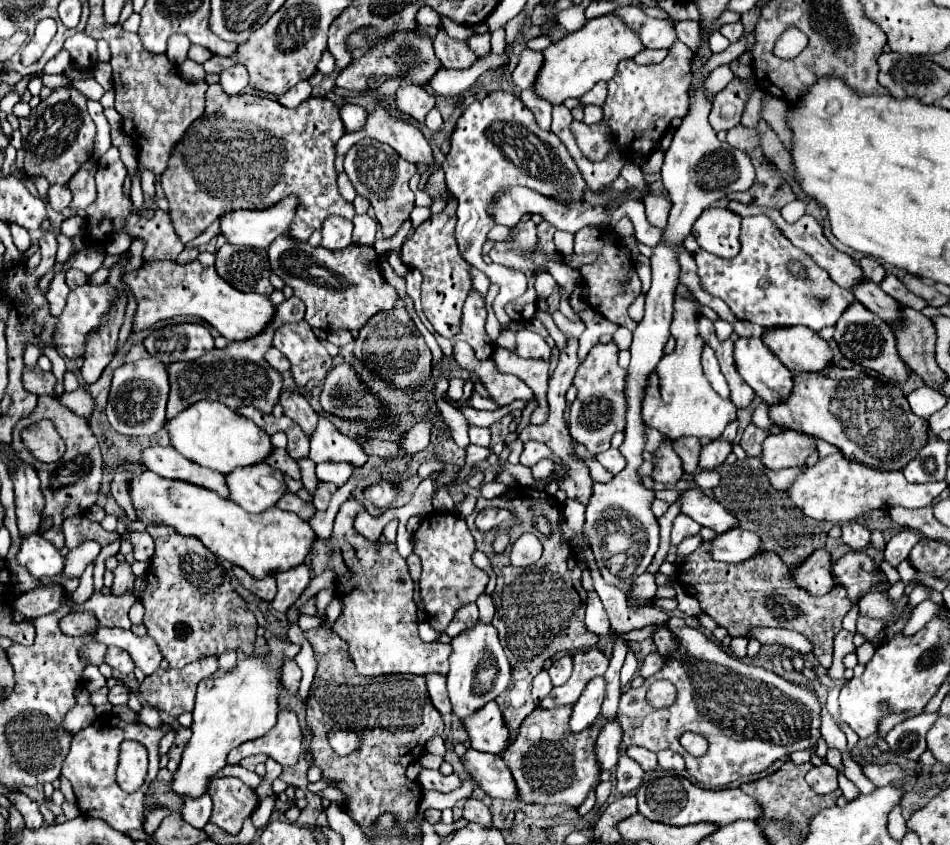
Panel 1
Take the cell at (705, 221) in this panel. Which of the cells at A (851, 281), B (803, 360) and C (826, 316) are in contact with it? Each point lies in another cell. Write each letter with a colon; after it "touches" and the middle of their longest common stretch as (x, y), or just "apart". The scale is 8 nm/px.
A: touches (733, 212)
B: apart
C: touches (727, 257)

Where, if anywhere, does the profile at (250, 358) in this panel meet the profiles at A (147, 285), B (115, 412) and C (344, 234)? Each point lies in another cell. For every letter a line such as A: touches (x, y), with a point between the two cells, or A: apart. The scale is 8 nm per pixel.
A: touches (257, 334)
B: touches (168, 396)
C: apart

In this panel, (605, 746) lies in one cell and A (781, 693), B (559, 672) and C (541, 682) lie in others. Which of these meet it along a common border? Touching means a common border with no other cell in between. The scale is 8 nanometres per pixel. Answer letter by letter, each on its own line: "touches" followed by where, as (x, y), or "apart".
A: touches (619, 743)
B: apart
C: apart

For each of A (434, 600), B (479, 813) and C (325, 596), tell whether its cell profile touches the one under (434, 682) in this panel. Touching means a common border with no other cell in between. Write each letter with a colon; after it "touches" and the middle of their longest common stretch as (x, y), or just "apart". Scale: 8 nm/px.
A: apart
B: apart
C: apart

